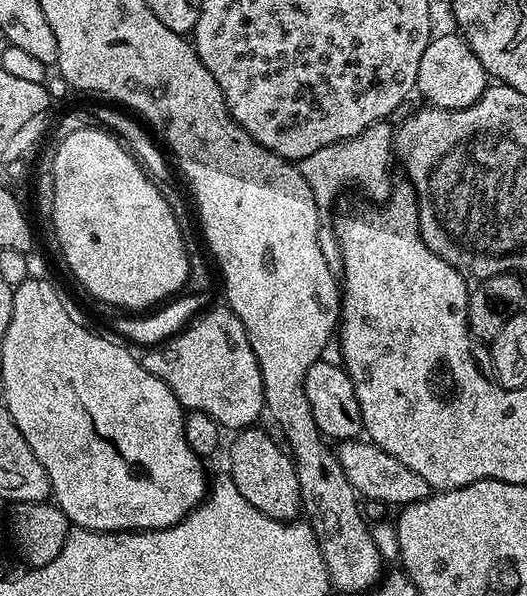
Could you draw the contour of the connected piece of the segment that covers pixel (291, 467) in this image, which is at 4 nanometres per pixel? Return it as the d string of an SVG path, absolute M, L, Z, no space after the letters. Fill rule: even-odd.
M259 426L242 429L236 436L239 437L231 444L229 475L237 490L241 490L241 498L245 498L249 506L257 506L257 510L269 518L294 521L303 506L294 460L284 451L278 439L275 441L269 433L262 432Z

